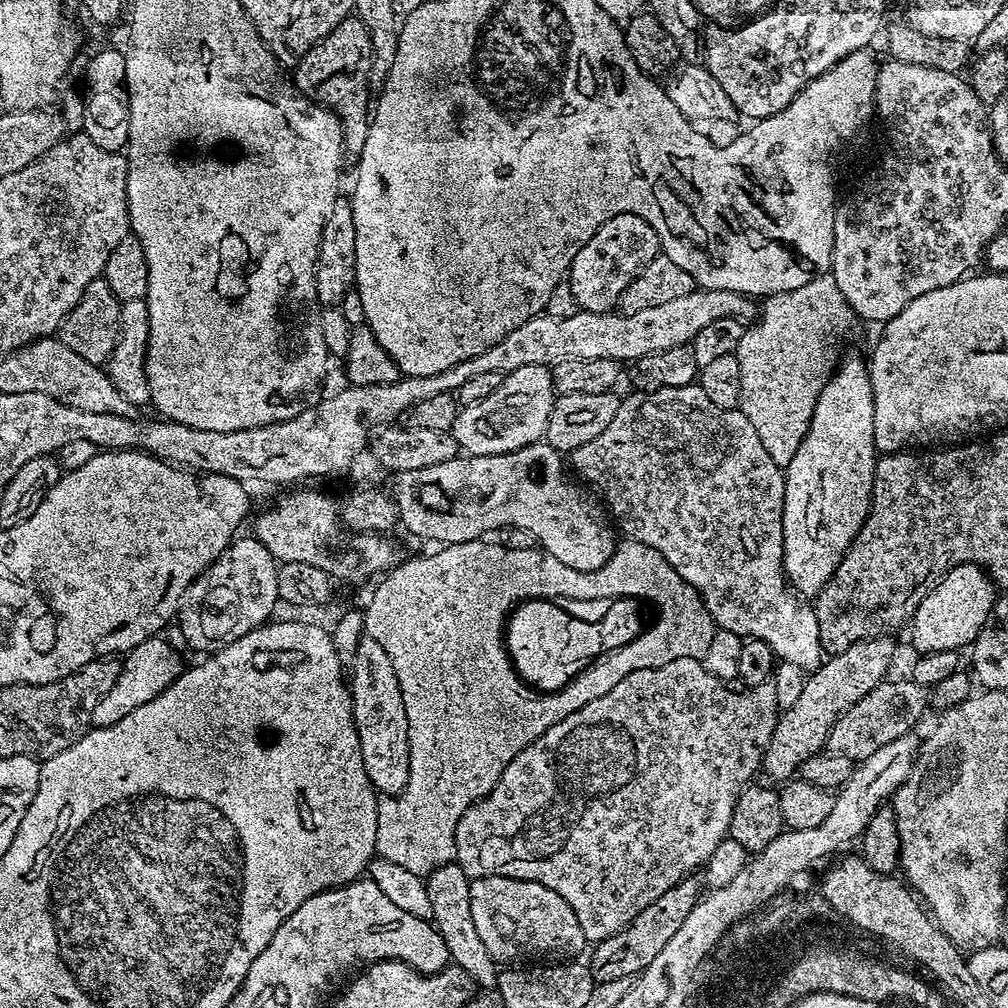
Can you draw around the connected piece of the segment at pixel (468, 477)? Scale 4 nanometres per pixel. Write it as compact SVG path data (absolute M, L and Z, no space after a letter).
M537 442L527 444L518 450L510 450L506 454L490 454L489 456L470 456L467 454L456 454L446 462L438 462L434 466L426 466L426 470L410 470L409 472L399 473L400 480L400 508L398 504L398 520L412 536L421 536L424 540L437 540L435 543L440 546L449 544L461 544L467 540L478 540L487 537L487 532L492 532L495 528L521 528L524 532L529 532L533 536L535 543L551 559L562 562L564 568L573 568L574 570L592 570L603 568L605 561L610 558L610 547L604 541L604 532L600 529L600 524L594 517L588 513L588 508L584 505L584 500L564 481L564 476L560 473L561 453L555 448L550 447L546 442Z

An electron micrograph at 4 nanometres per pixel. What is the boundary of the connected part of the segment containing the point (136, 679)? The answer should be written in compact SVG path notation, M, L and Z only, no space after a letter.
M154 635L146 642L134 646L131 652L123 657L124 664L122 660L114 686L110 686L110 690L90 713L90 720L93 720L91 722L93 725L103 726L111 724L113 720L126 718L126 714L130 714L130 710L138 710L138 706L150 702L177 680L182 671L180 656L166 641L160 639L164 638Z

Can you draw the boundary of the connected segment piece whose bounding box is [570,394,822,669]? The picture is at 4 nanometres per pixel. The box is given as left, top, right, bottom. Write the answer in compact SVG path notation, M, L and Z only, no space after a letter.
M628 394L624 401L621 399L617 403L615 412L608 417L606 428L594 438L590 438L590 442L578 446L571 452L570 460L572 460L573 466L576 467L577 474L586 483L593 484L600 491L600 496L604 499L609 514L616 519L617 526L628 535L625 537L629 541L650 546L653 552L660 555L660 559L667 562L669 569L689 589L697 588L700 591L700 596L704 599L704 608L712 615L712 620L716 623L715 627L717 629L736 632L737 628L739 628L736 624L740 624L741 629L739 628L739 631L745 637L766 642L766 646L770 646L773 657L777 661L807 669L809 667L808 663L816 655L821 655L822 652L820 635L818 634L818 618L816 617L815 607L803 608L799 604L801 601L793 595L786 585L786 578L782 573L780 521L777 513L773 509L772 512L768 509L767 482L760 480L759 474L752 469L751 458L746 453L740 452L739 446L732 441L727 426L719 420L721 418L719 415L713 414L711 411L708 411L709 413L703 412L700 408L691 408L688 404L667 404L666 401L660 399L664 398L653 398L648 394Z

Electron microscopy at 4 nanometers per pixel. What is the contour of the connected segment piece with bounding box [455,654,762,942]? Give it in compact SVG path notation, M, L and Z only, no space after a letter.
M677 656L655 668L639 668L626 674L613 688L606 690L606 694L586 702L586 706L574 710L547 728L536 740L525 745L505 765L496 783L475 803L470 803L456 823L455 863L460 865L460 869L470 878L509 876L519 880L533 880L554 890L554 894L566 898L570 910L574 910L578 926L582 926L585 937L589 941L599 942L616 932L621 924L628 923L637 905L653 890L672 888L687 877L684 876L687 872L694 871L696 867L699 869L707 862L715 847L728 836L736 800L745 785L752 780L751 776L758 772L762 752L758 744L756 748L756 728L752 725L756 720L755 702L744 692L731 692L728 689L731 687L711 676L699 659L691 660L690 656Z

